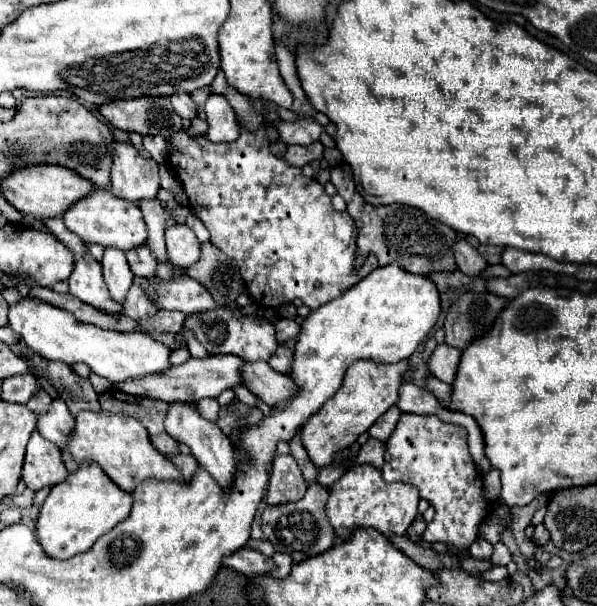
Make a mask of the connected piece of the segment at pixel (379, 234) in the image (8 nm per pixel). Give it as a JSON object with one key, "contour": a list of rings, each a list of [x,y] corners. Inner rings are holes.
{"contour":[[[340,163],[332,169],[332,179],[336,191],[344,197],[348,205],[348,213],[352,215],[356,227],[358,227],[358,255],[364,259],[364,255],[374,253],[378,257],[380,265],[398,263],[402,269],[418,275],[430,275],[432,271],[456,271],[456,259],[452,255],[452,247],[458,241],[458,233],[428,217],[424,211],[408,205],[370,205],[362,199],[362,195],[356,191],[352,167],[348,163]]]}

